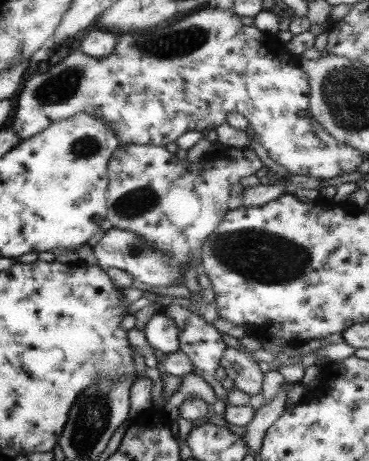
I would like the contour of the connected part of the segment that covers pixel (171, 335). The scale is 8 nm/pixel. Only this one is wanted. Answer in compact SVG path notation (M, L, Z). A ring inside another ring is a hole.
M157 313L146 323L144 336L153 349L171 354L179 349L178 332L175 322L170 317Z

